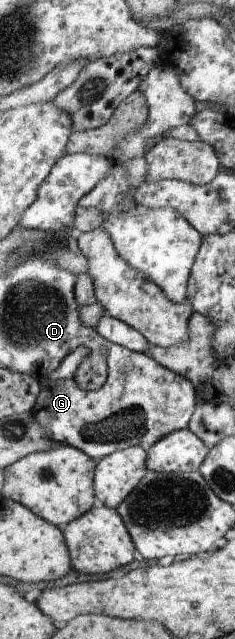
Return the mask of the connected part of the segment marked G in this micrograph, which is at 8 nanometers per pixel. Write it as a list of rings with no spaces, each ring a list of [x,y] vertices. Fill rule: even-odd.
[[[106,342],[108,362],[108,377],[103,385],[93,391],[80,390],[76,384],[76,370],[78,364],[88,356],[89,348],[81,346],[62,361],[60,368],[53,372],[50,377],[41,382],[41,393],[38,397],[37,406],[32,411],[35,417],[44,424],[49,437],[54,442],[78,447],[99,462],[113,452],[121,451],[130,447],[142,447],[147,452],[169,434],[180,429],[188,428],[197,403],[196,390],[192,382],[180,376],[175,370],[169,370],[158,364],[149,354],[130,350],[113,342]]]

